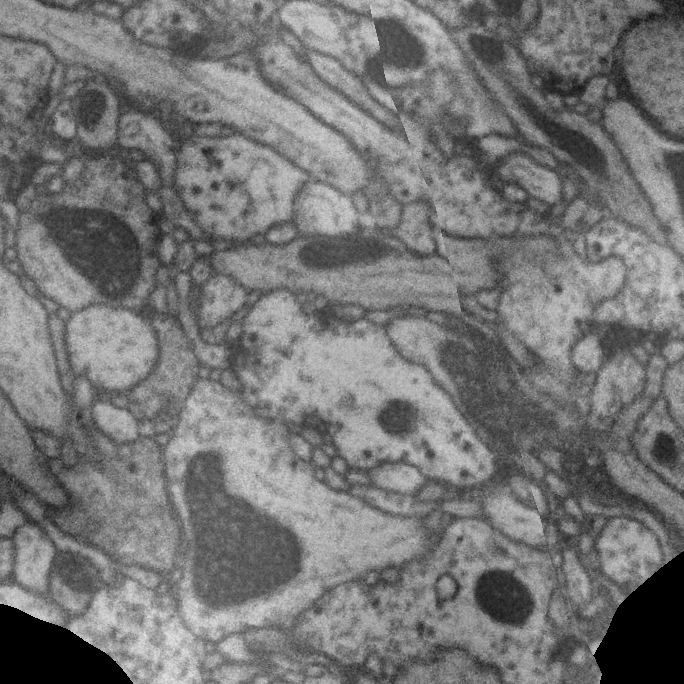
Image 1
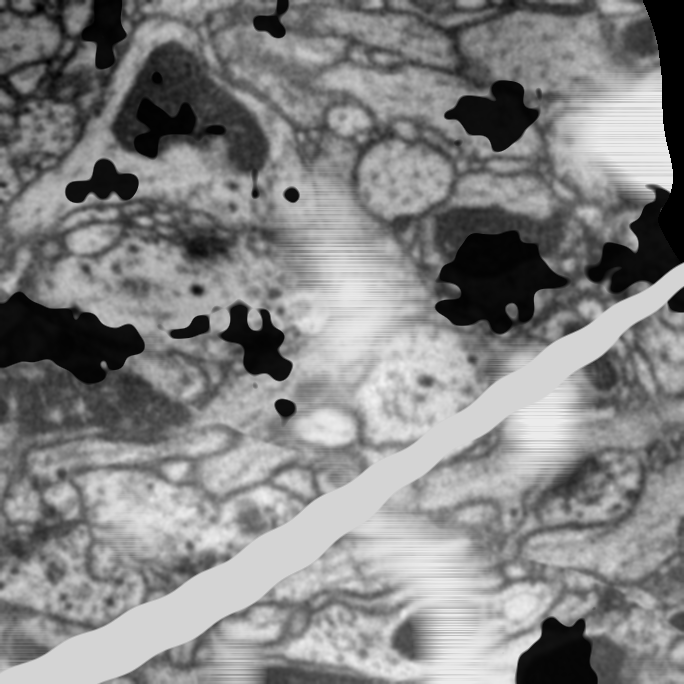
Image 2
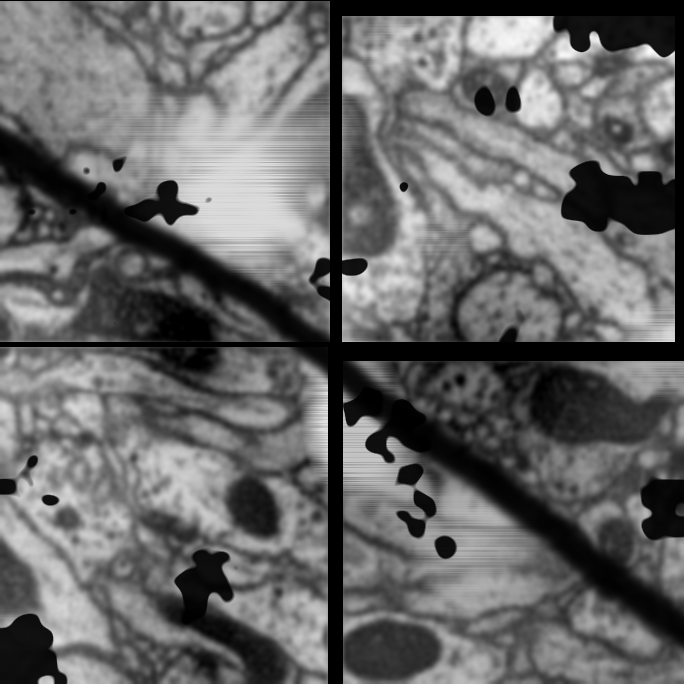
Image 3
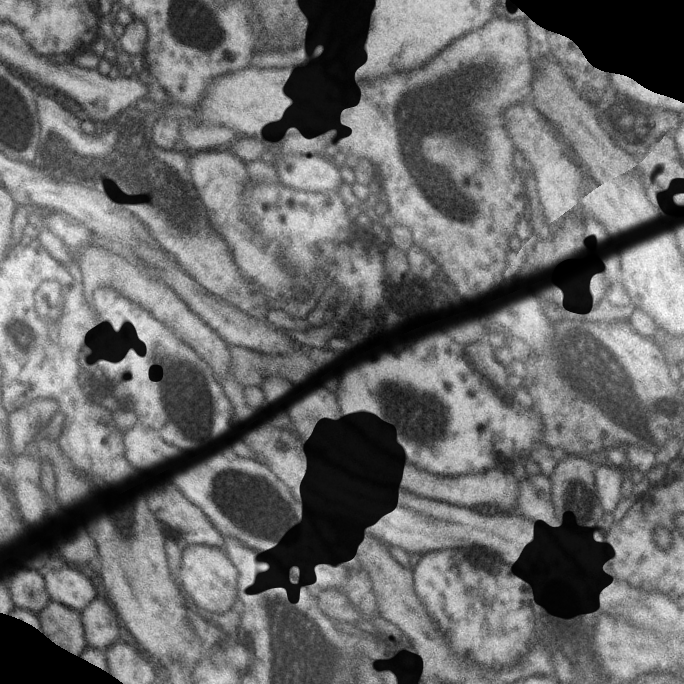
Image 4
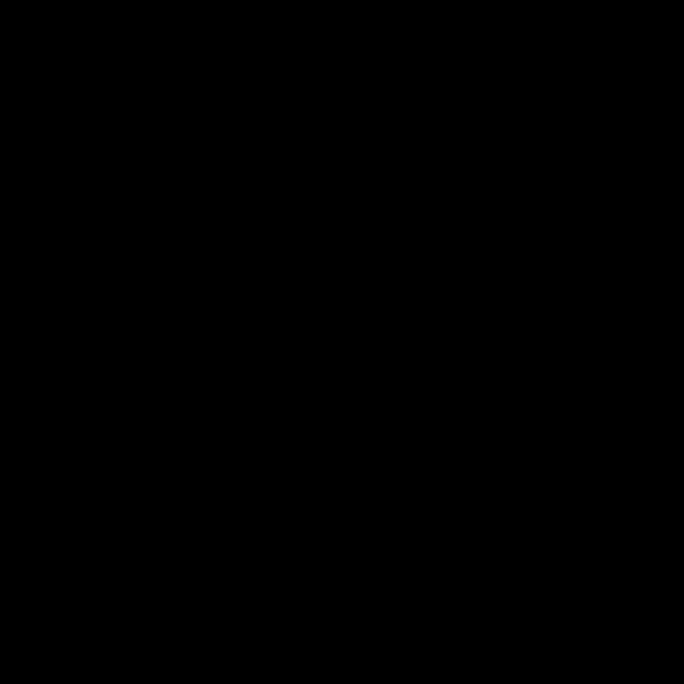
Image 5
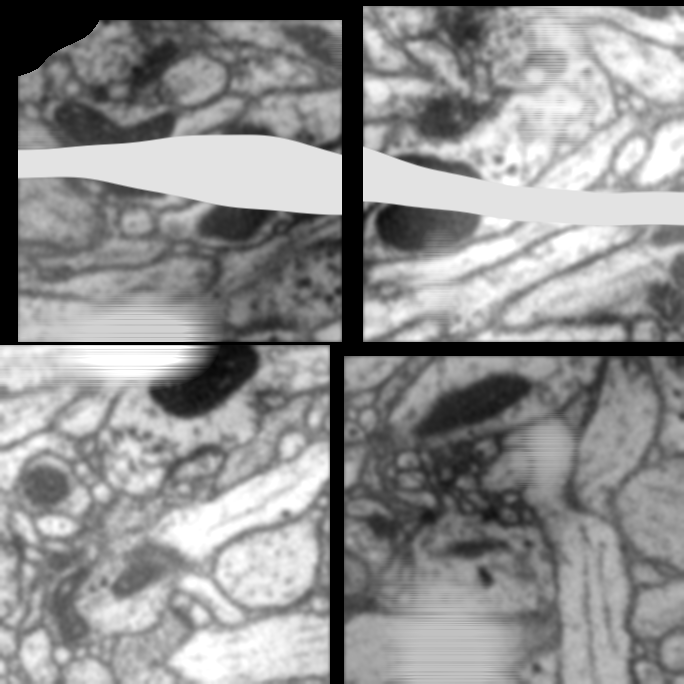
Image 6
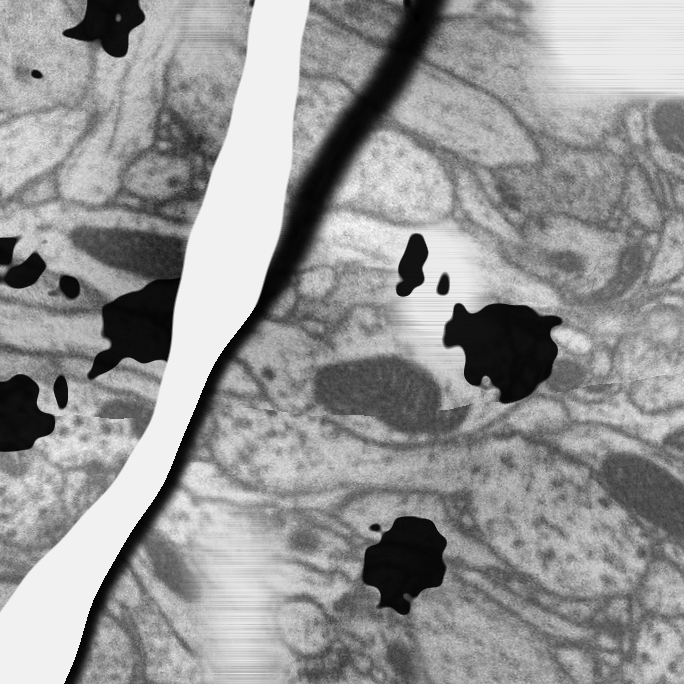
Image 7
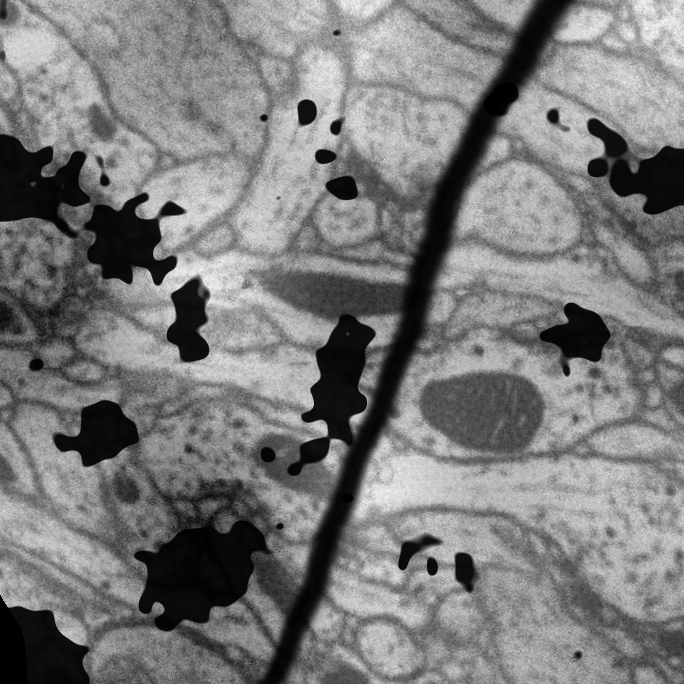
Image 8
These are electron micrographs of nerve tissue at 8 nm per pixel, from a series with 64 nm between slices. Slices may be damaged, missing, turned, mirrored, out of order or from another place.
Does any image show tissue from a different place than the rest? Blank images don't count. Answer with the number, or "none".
none

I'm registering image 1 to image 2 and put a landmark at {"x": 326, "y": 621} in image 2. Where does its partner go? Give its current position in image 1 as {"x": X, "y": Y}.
{"x": 468, "y": 128}

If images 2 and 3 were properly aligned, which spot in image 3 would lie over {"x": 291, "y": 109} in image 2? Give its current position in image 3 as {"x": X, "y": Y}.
{"x": 439, "y": 213}

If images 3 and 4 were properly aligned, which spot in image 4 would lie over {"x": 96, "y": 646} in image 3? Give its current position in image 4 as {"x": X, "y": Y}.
{"x": 0, "y": 468}

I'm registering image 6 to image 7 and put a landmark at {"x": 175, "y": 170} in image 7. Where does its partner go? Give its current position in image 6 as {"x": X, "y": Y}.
{"x": 487, "y": 487}

